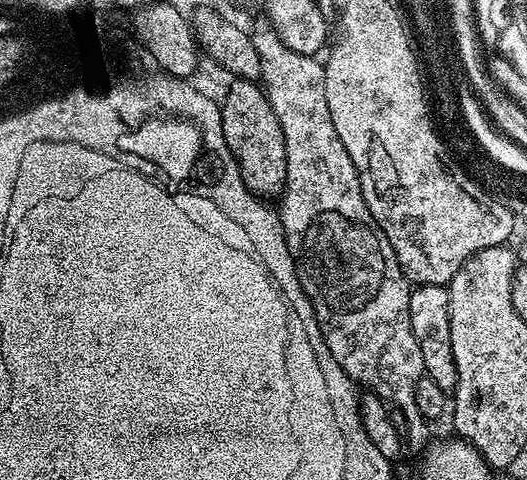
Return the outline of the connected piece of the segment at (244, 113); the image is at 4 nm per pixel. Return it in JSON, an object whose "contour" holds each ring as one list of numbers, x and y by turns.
{"contour":[[234,78,221,105,221,122,223,123,224,141,228,145,236,165,243,176,244,185,253,194,262,199,280,198,285,192,287,183,287,147,283,143,283,127,279,119,275,119,275,111,271,111,269,97,264,88,254,80]]}

